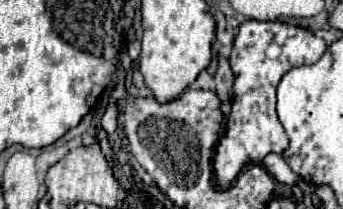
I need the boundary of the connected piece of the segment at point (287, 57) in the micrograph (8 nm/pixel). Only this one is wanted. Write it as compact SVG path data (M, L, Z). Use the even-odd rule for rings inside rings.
M245 20L239 26L229 58L231 70L235 74L235 96L223 138L219 138L219 146L215 146L213 150L213 174L217 188L227 190L245 166L259 164L267 154L283 154L283 150L289 146L289 138L275 112L277 84L291 68L317 62L323 56L325 48L325 40L315 38L307 28L301 26L255 20ZM269 46L279 46L277 54L269 54Z

